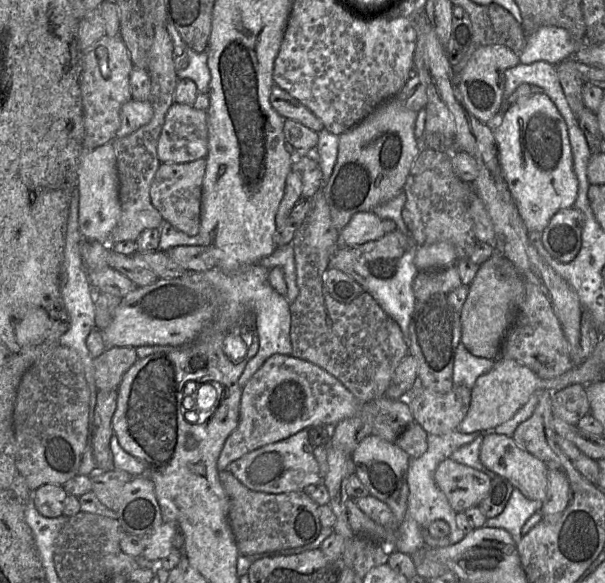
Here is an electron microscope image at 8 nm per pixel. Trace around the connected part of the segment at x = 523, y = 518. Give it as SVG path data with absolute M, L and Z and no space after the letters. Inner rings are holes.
M514 487L503 512L496 517L488 518L485 527L507 530L518 544L523 536L521 532L523 525L534 513L541 511L542 506L543 502L526 498Z

